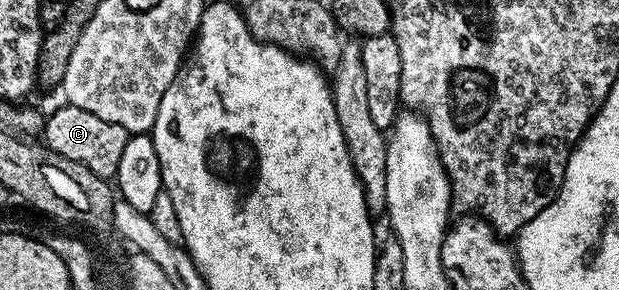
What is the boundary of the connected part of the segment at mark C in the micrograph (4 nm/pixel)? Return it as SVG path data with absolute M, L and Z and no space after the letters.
M67 105L48 116L44 122L43 143L65 159L84 164L101 179L111 181L117 174L118 162L130 137L128 130L118 124L100 119L92 112Z

